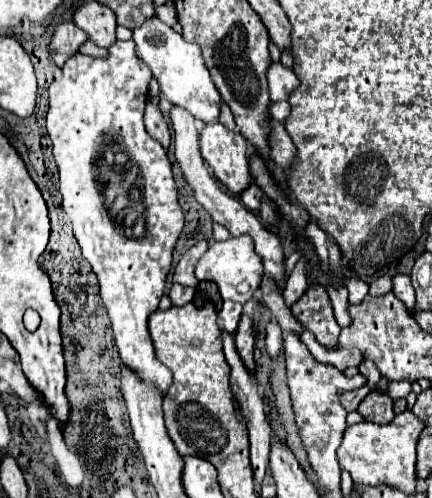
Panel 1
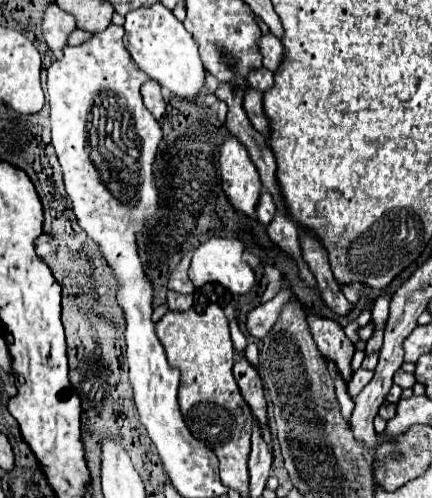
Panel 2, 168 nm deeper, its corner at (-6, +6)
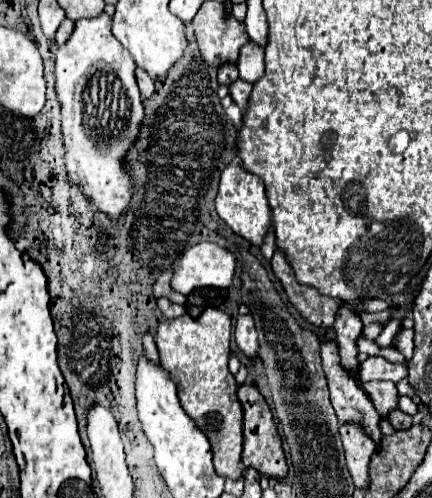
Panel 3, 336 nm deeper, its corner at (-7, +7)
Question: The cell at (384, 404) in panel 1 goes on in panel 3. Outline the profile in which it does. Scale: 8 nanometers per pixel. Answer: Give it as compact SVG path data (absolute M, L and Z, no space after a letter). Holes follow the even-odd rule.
M394 408L388 414L388 422L394 426L394 430L402 430L402 428L410 428L412 426L412 416L408 416L402 410Z

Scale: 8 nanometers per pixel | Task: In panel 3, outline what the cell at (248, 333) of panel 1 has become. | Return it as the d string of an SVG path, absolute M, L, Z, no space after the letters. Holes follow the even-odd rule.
M242 384L238 388L238 398L244 408L244 452L242 452L242 462L244 466L256 468L262 476L274 476L274 478L284 478L288 472L286 466L286 456L282 450L280 434L276 428L276 422L272 418L272 412L264 400L264 396L258 392L254 384Z

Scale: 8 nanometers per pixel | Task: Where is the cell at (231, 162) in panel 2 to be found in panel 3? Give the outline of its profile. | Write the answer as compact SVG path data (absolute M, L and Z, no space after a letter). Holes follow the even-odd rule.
M236 162L228 164L220 176L216 212L236 234L240 234L242 238L260 246L266 230L270 228L270 218L272 218L270 206L266 200L266 192L264 192L264 182L256 174L244 170L242 164L236 164Z

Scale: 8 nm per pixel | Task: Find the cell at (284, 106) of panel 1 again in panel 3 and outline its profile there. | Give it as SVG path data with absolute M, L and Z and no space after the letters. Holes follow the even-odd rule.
M250 42L244 48L244 52L240 52L238 70L240 70L240 78L250 84L260 80L264 76L264 48Z

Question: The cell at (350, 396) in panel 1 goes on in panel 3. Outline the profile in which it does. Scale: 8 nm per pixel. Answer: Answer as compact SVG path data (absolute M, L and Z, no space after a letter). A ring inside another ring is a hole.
M370 356L360 364L358 372L362 382L376 382L376 380L398 382L406 376L406 364L390 364L382 356Z

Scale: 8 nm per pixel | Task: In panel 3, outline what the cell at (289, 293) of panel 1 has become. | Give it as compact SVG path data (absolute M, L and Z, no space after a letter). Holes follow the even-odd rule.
M244 314L244 316L236 318L234 340L236 340L238 348L246 356L256 356L256 352L258 352L258 338L256 338L256 328L254 328L254 318L250 314Z

